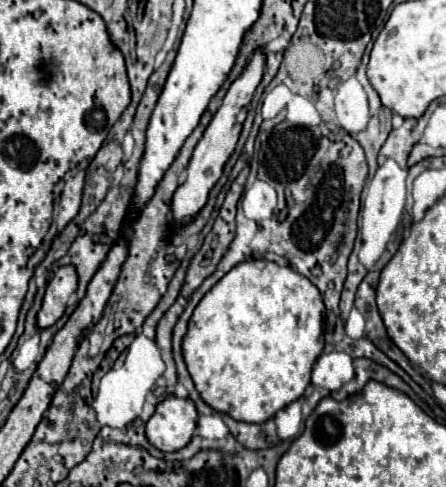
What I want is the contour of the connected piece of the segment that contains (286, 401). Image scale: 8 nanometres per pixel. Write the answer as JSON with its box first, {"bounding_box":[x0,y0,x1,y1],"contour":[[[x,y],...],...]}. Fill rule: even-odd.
{"bounding_box":[183,260,325,422],"contour":[[[247,260],[247,262],[241,262],[237,264],[233,270],[229,270],[205,296],[203,300],[197,304],[191,320],[189,320],[189,330],[183,338],[183,356],[185,356],[185,364],[187,364],[187,370],[195,382],[195,388],[199,390],[201,398],[215,410],[219,412],[225,412],[229,414],[231,418],[235,420],[243,420],[243,422],[267,422],[269,418],[273,418],[279,410],[283,410],[285,406],[289,406],[291,402],[299,400],[307,386],[311,384],[311,370],[313,370],[313,364],[317,362],[317,358],[321,356],[323,352],[323,314],[325,314],[325,304],[323,304],[323,298],[319,294],[319,290],[301,274],[297,274],[293,268],[283,268],[275,262],[269,262],[269,260]]]}

